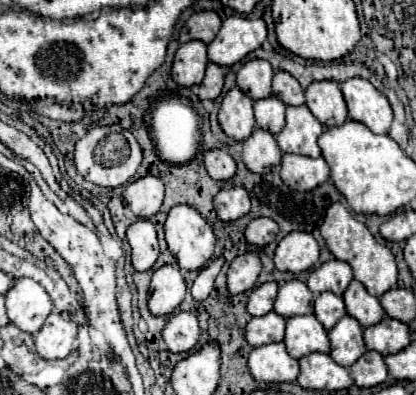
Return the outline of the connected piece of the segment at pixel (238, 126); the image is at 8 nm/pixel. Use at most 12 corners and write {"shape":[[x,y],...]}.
{"shape":[[238,87],[224,95],[218,123],[244,141],[256,125],[252,105]]}

